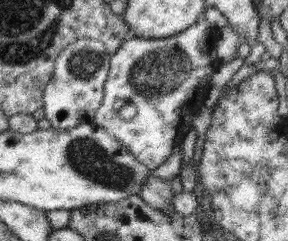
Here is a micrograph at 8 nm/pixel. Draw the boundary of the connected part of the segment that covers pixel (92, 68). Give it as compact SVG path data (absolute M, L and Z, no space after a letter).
M89 37L73 41L58 54L53 76L44 88L42 98L42 109L52 128L66 130L91 123L103 100L103 87L109 72L110 58L106 46Z

